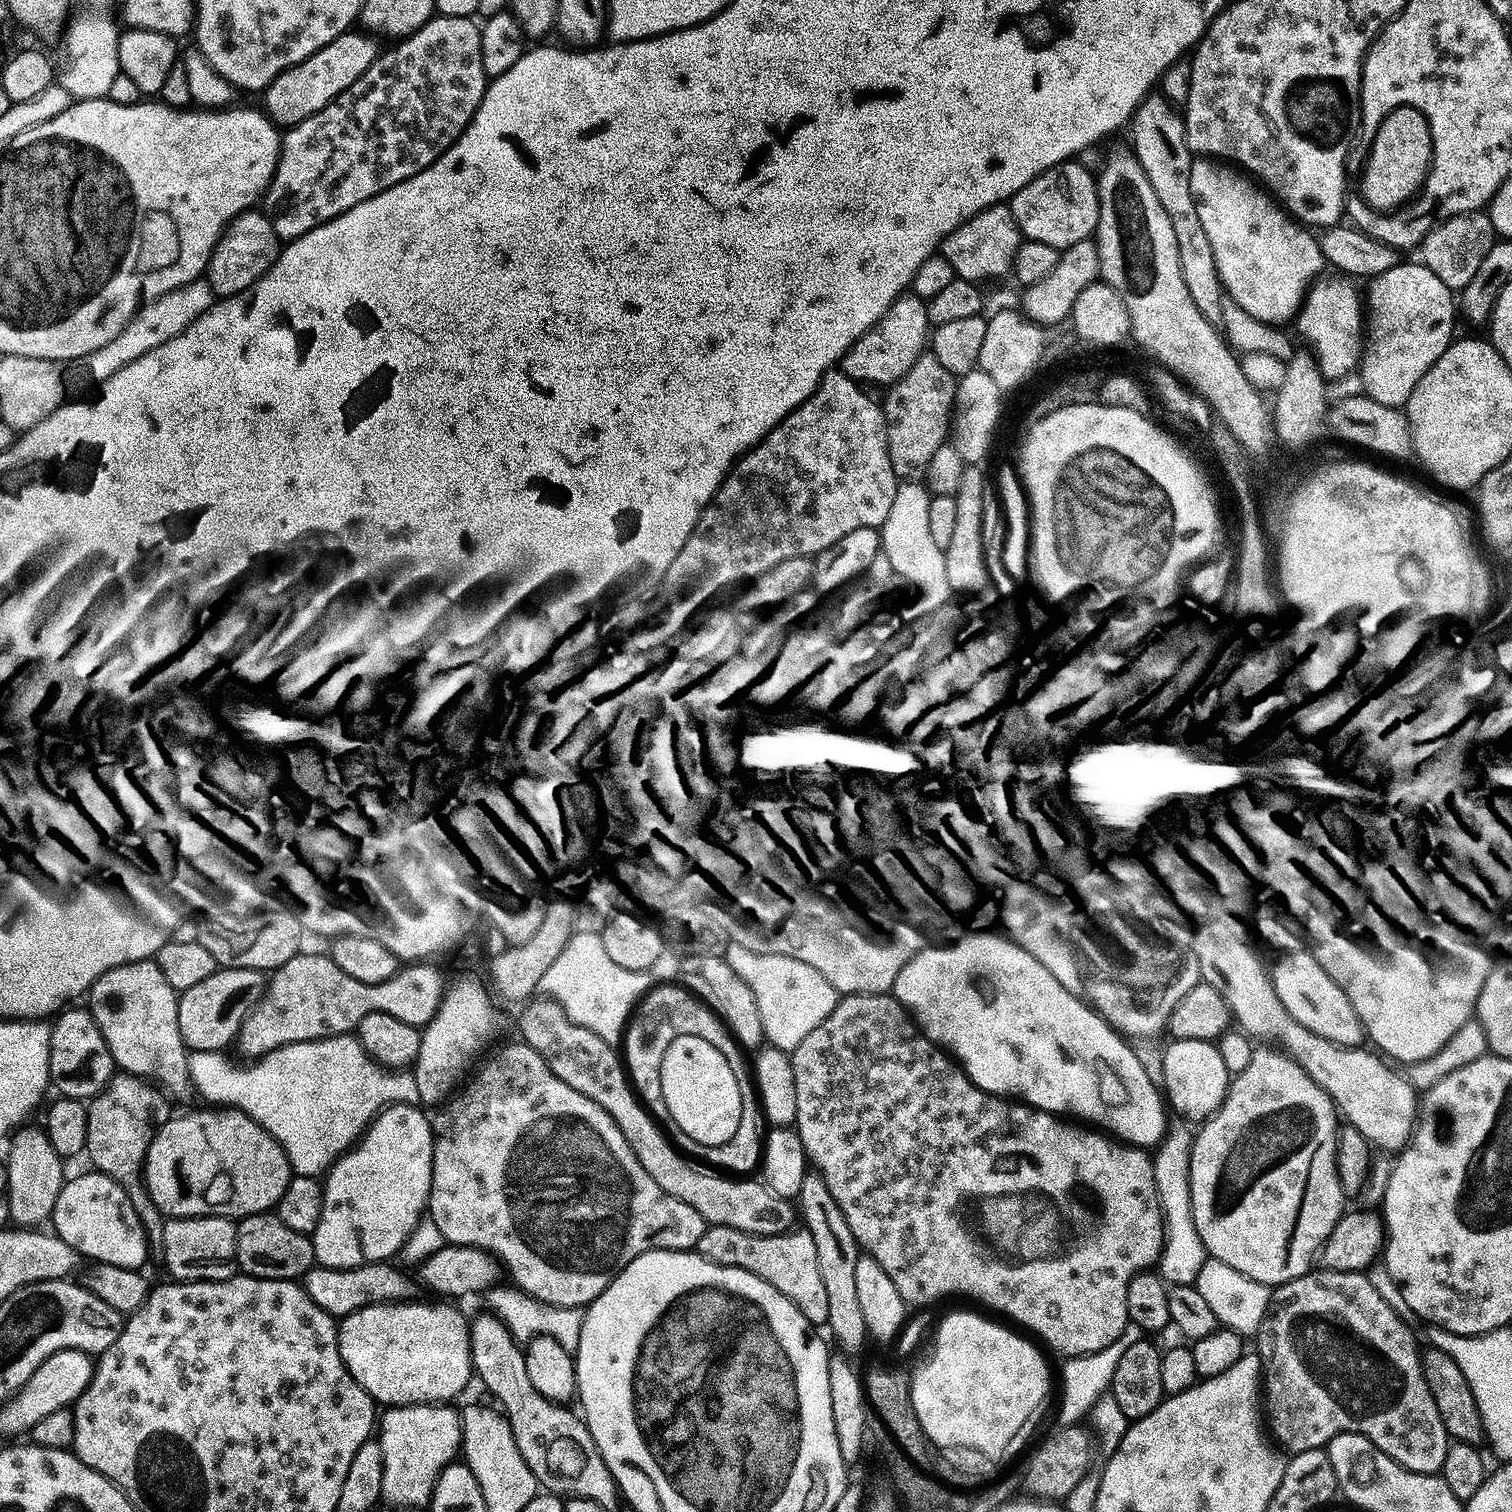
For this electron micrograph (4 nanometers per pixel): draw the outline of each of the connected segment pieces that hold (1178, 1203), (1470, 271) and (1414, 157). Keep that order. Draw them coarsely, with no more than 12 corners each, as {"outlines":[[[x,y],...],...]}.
{"outlines":[[[1173,1127],[1154,1156],[1164,1211],[1158,1265],[1192,1286],[1210,1257],[1194,1226],[1193,1133]],[[1483,211],[1429,231],[1422,263],[1453,293],[1498,242]],[[1399,108],[1375,129],[1362,199],[1403,209],[1432,169],[1432,128]]]}

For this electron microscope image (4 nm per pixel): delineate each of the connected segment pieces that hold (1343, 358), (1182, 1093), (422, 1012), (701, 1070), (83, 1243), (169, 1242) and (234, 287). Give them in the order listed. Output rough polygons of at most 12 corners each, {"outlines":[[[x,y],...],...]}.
{"outlines":[[[1351,279],[1317,280],[1301,338],[1332,382],[1355,373],[1366,304]],[[1177,1040],[1163,1053],[1171,1111],[1211,1120],[1230,1087],[1215,1043]],[[432,964],[403,969],[390,982],[342,976],[332,1008],[380,1002],[412,1027],[425,1028],[440,1010],[446,983]],[[677,1036],[661,1068],[671,1123],[694,1142],[736,1140],[744,1116],[730,1062]],[[112,1140],[102,1171],[69,1179],[50,1219],[59,1239],[97,1265],[140,1270],[148,1232],[116,1181],[141,1175]],[[181,1216],[164,1228],[164,1260],[180,1282],[222,1280],[236,1224]],[[260,210],[224,229],[206,279],[241,296],[276,265],[280,235]]]}

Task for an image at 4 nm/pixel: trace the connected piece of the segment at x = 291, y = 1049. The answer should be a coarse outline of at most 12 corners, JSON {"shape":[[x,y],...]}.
{"shape":[[355,1035],[239,1068],[198,1052],[212,1106],[292,1125],[296,1176],[323,1177],[385,1110],[420,1104],[408,1070]]}

